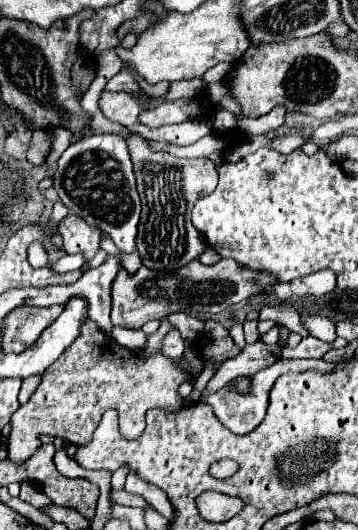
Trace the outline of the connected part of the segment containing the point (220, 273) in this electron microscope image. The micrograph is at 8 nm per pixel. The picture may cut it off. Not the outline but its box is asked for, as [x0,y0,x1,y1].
[112,259,276,329]

